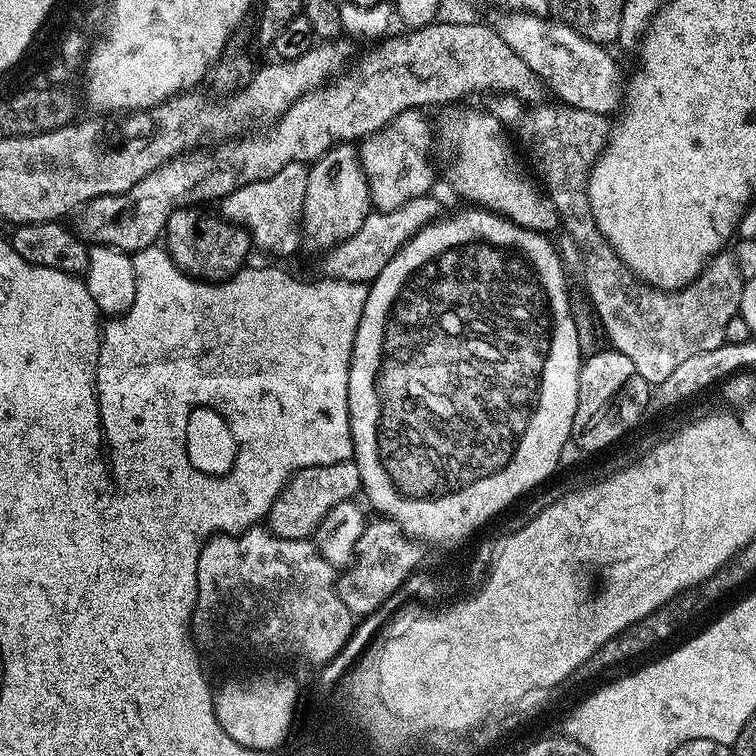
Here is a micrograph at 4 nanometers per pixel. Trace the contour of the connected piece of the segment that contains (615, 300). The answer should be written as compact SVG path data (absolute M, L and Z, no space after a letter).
M537 107L533 111L537 112L530 116L532 137L528 140L527 159L531 171L554 202L563 231L581 248L584 255L582 281L588 291L586 300L603 335L604 332L608 335L612 343L609 345L634 362L638 374L646 378L649 386L660 384L686 358L716 350L725 343L726 325L740 310L745 279L731 255L717 254L684 288L665 290L637 280L600 233L591 214L586 214L588 176L608 143L609 117L577 108L544 107Z

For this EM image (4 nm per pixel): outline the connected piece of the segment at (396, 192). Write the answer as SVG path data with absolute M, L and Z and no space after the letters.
M411 108L398 118L394 118L382 130L365 136L359 141L358 151L370 198L375 211L389 212L406 206L419 196L427 196L433 191L436 168L432 165L432 124L423 111Z

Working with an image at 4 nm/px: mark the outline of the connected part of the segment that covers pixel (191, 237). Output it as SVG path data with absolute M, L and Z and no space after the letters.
M181 206L173 210L164 227L163 247L176 265L197 280L219 282L228 280L249 263L248 251L253 251L252 237L241 224L228 220L219 211L207 212L204 206Z

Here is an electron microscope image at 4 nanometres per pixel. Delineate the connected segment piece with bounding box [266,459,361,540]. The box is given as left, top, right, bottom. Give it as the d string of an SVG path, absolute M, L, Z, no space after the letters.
M355 459L334 462L330 466L310 466L295 472L287 486L278 494L266 517L267 527L276 536L291 540L307 540L316 531L316 527L338 506L338 502L353 499L361 491L360 471Z

